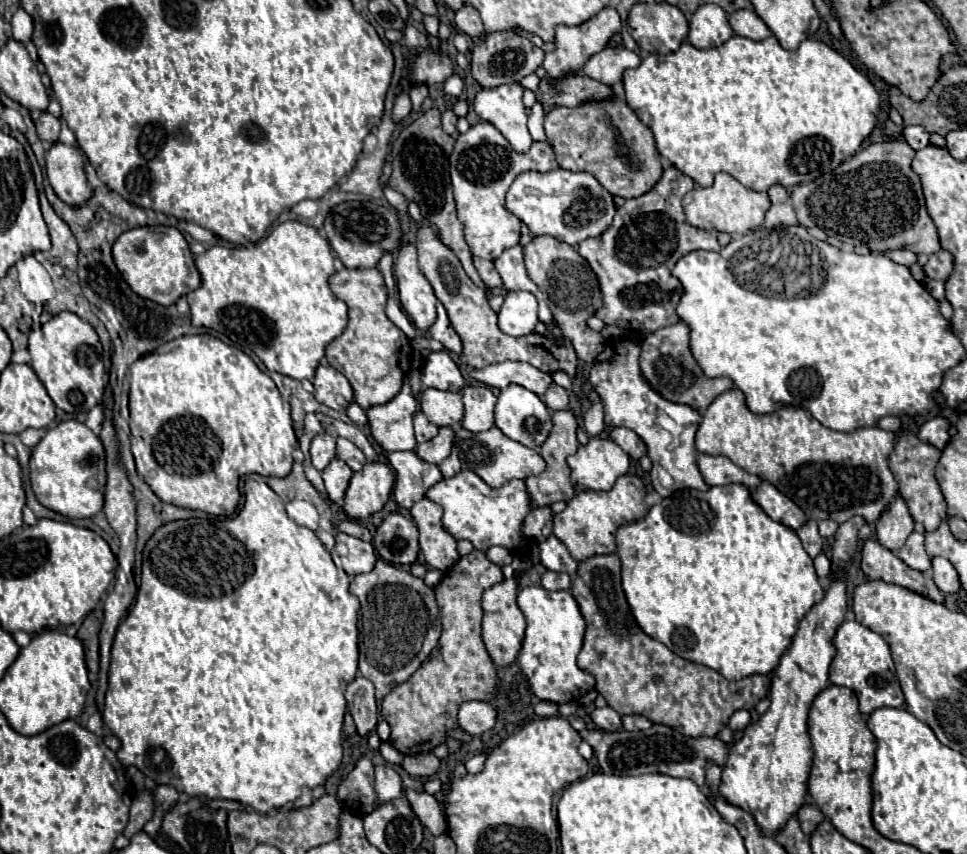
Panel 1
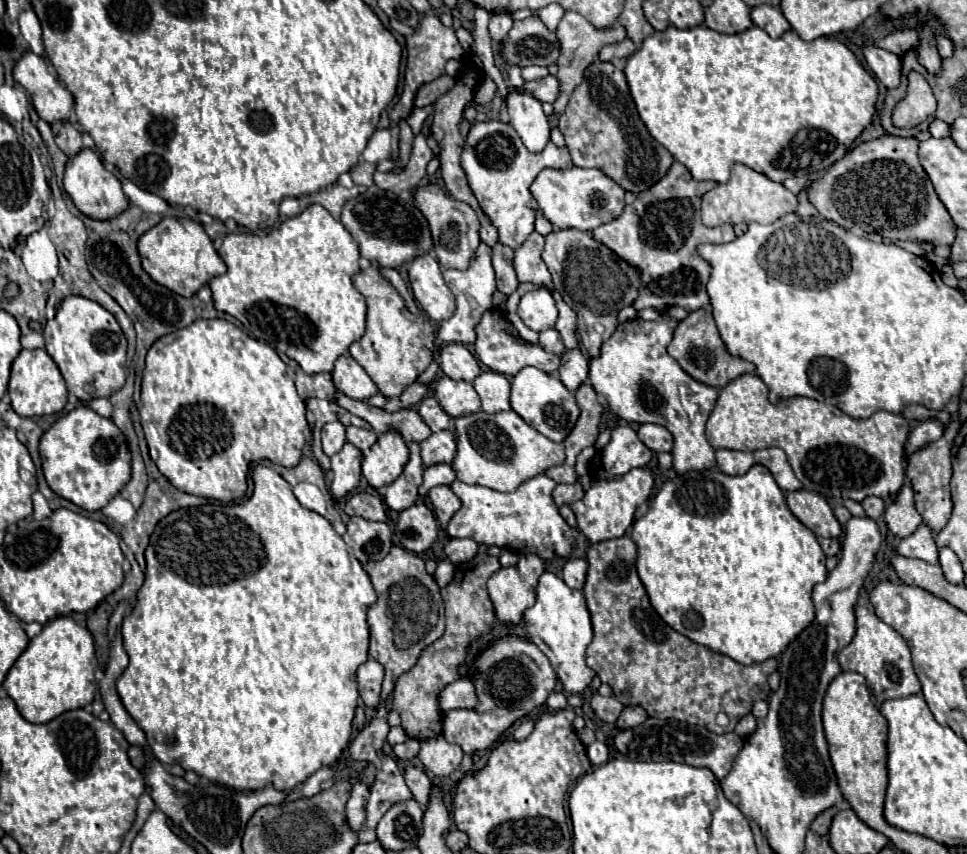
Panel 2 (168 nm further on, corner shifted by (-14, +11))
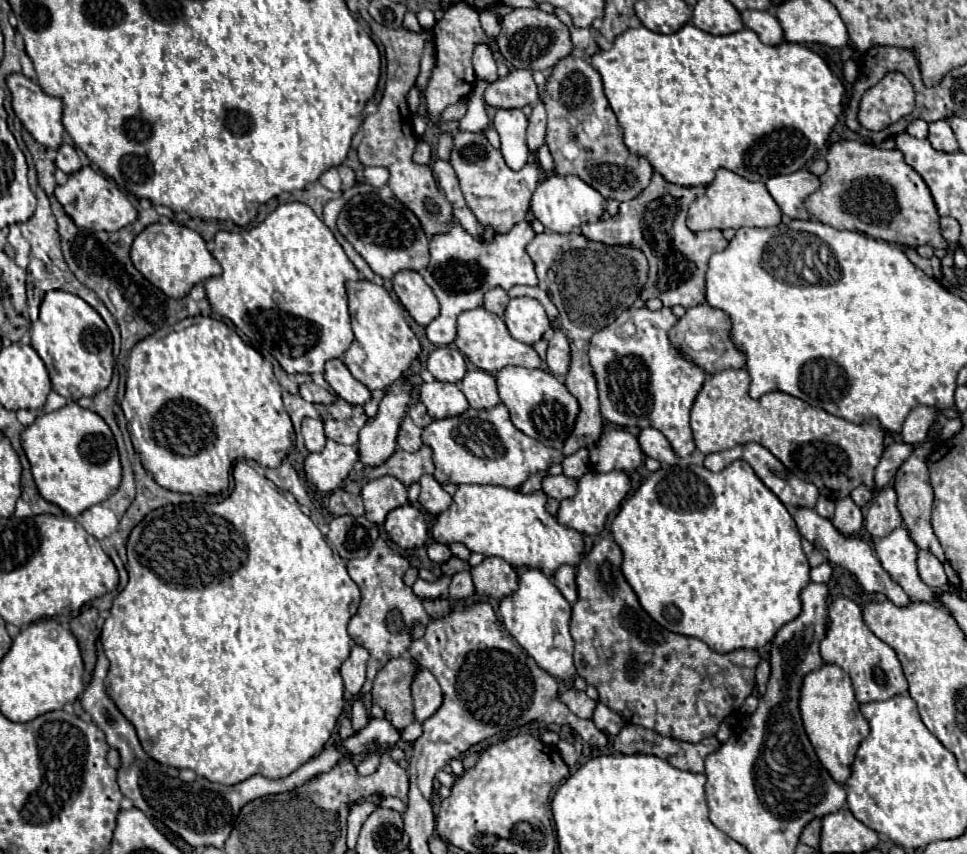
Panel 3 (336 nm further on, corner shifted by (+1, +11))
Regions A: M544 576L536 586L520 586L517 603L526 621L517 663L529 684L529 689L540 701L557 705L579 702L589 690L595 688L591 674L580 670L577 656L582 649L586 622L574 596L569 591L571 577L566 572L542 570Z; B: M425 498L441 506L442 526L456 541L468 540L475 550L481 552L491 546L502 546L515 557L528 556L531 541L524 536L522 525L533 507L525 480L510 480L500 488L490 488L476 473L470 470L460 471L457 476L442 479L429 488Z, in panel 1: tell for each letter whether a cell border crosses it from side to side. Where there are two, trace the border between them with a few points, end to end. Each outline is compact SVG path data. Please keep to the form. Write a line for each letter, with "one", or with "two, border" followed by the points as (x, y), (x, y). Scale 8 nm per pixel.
A: two, border (538, 583), (545, 589), (568, 591)
B: one

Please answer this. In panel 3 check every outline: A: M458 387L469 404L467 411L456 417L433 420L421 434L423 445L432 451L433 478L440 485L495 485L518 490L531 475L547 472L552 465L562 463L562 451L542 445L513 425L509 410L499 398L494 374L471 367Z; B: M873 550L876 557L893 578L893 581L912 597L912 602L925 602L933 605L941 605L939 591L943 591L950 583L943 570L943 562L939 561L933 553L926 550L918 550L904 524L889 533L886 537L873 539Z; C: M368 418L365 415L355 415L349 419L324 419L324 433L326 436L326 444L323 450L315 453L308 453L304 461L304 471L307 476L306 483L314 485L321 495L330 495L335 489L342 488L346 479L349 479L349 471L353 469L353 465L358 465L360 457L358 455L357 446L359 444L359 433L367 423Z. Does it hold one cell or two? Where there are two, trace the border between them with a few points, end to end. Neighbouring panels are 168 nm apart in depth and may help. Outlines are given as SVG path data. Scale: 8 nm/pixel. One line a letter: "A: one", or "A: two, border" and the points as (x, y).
A: two, border (500, 402), (490, 408), (469, 408)
B: two, border (918, 550), (916, 555), (918, 576), (926, 584), (938, 591)
C: two, border (326, 438), (332, 438), (356, 448)

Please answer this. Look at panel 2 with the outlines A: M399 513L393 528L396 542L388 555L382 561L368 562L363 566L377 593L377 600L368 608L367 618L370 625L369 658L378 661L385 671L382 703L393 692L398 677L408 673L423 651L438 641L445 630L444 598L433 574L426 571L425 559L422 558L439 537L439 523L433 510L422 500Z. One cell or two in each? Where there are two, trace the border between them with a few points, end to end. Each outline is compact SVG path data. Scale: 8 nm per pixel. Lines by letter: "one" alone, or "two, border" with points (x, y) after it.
A: two, border (395, 542), (403, 548), (421, 555)

